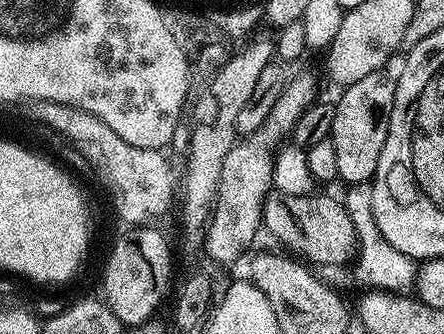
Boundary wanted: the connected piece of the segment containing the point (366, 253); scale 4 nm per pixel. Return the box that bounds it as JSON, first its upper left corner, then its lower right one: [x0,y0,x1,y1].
[344,182,416,295]

